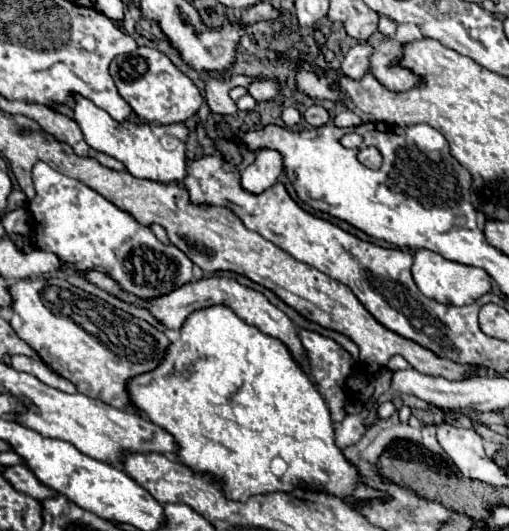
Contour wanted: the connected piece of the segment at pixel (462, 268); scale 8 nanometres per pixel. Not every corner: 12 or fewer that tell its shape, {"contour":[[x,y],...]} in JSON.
{"contour":[[416,250],[412,276],[440,304],[464,306],[490,290],[476,266]]}

